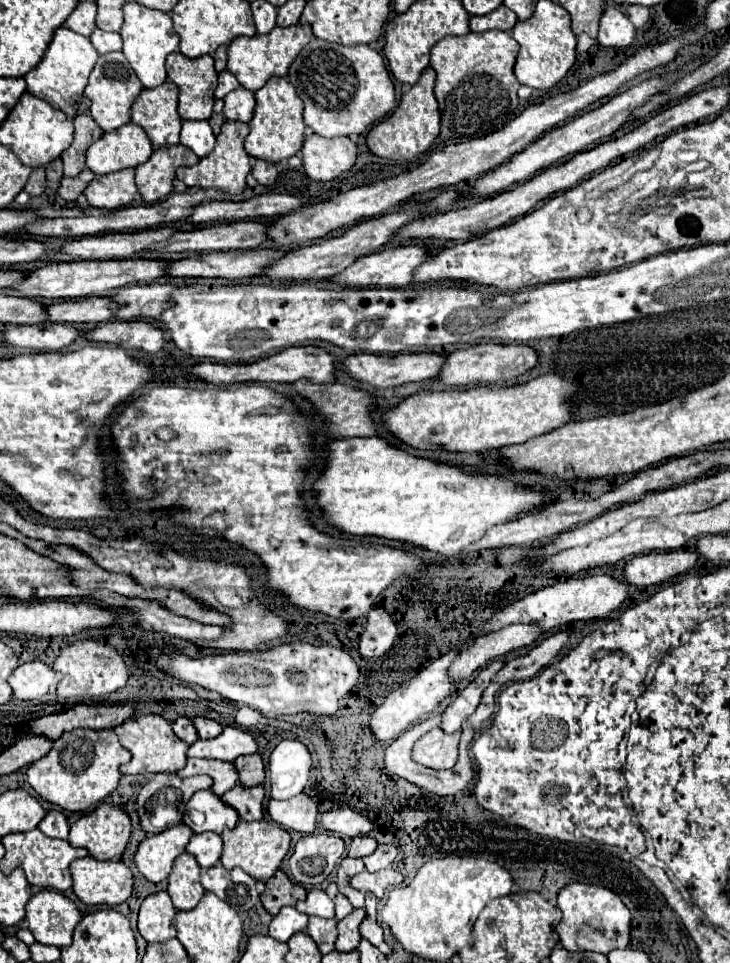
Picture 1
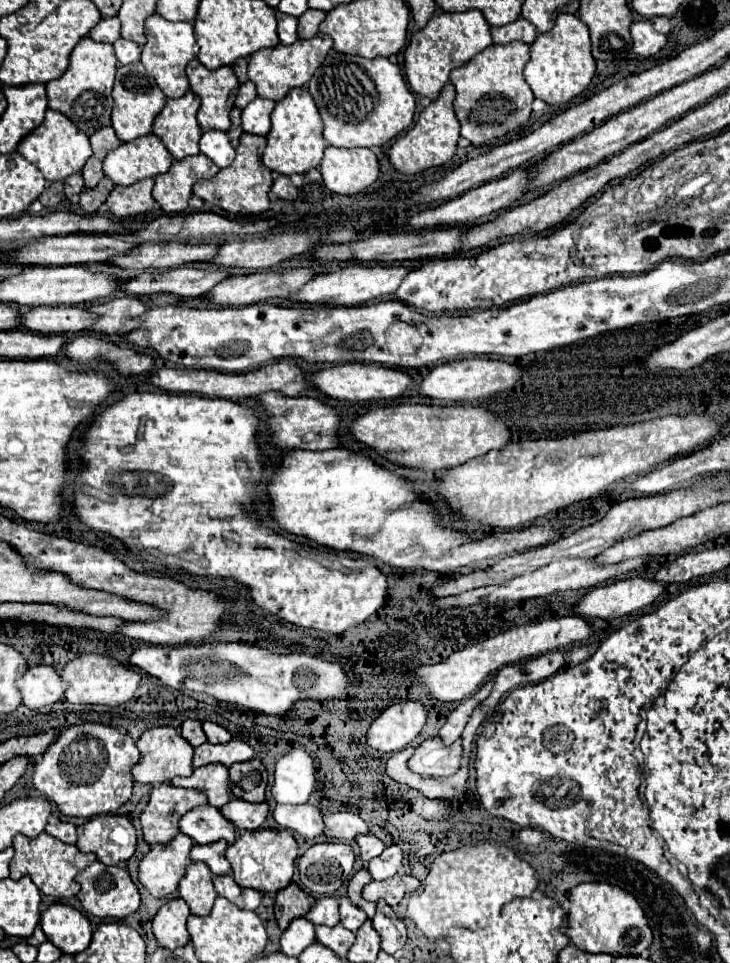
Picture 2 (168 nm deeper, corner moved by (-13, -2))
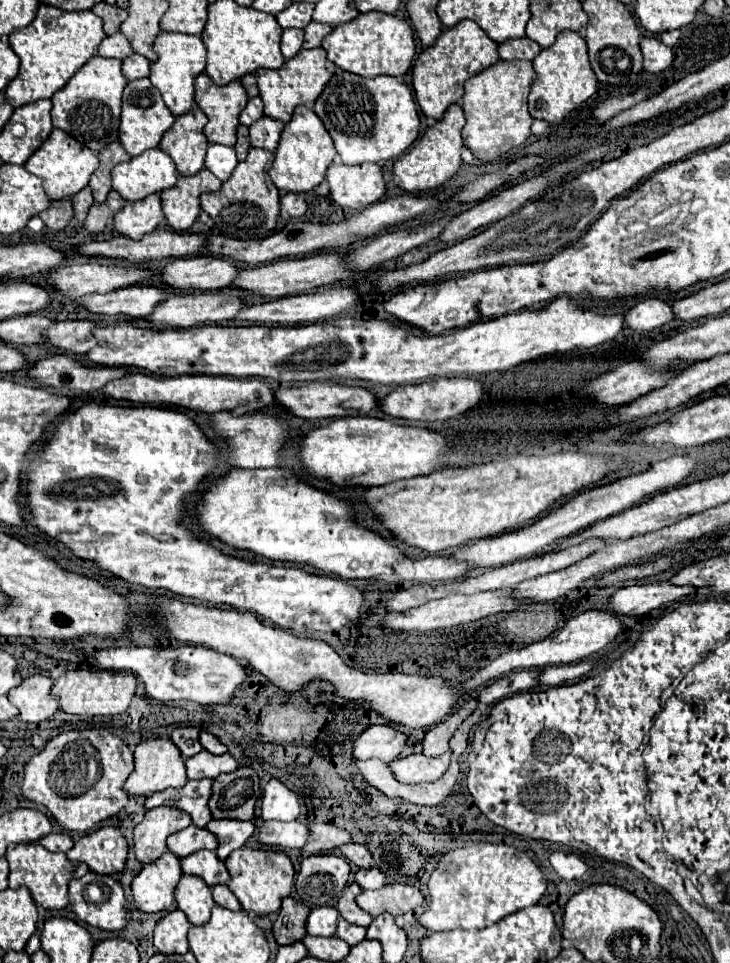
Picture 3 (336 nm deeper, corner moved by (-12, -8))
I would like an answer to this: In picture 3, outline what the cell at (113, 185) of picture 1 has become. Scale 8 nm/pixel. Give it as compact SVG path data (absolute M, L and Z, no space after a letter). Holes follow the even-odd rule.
M150 194L138 202L126 202L126 206L114 216L114 228L132 240L154 232L164 222L160 194Z

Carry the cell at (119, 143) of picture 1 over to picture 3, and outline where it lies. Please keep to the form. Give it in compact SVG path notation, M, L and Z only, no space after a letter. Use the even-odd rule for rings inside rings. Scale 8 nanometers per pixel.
M152 148L138 158L118 164L112 170L114 190L130 202L144 200L150 194L172 188L178 182L178 172L172 158L160 148Z

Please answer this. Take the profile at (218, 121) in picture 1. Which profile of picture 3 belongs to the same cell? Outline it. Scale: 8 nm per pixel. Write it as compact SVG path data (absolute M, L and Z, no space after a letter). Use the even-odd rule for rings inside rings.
M238 126L238 142L236 142L236 146L234 146L234 150L236 150L236 154L238 154L238 160L244 160L244 158L246 158L248 148L250 148L248 128L246 128L246 126Z

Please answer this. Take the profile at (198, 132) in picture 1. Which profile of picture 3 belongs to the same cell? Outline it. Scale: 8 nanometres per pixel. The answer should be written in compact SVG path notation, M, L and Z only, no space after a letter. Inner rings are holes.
M210 144L208 146L208 154L206 154L206 168L222 182L226 182L232 174L232 170L236 168L238 160L236 160L236 152L230 146L222 146L222 144Z

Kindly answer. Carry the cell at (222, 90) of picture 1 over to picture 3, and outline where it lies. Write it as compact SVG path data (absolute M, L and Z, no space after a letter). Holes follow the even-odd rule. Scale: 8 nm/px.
M250 98L248 106L240 114L240 122L244 126L252 126L262 116L264 116L264 104L262 104L262 100L260 98Z

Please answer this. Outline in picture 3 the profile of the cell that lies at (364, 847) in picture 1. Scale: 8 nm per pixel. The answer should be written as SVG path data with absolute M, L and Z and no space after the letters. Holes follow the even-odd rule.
M344 844L344 846L340 846L340 852L346 860L350 860L358 868L372 866L372 854L362 844Z

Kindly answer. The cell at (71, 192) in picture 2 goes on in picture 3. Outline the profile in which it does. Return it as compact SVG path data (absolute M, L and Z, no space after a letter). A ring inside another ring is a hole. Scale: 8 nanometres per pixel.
M90 188L78 192L76 196L72 196L72 204L74 204L74 212L76 214L86 214L88 208L94 204L94 198L92 198L92 192Z

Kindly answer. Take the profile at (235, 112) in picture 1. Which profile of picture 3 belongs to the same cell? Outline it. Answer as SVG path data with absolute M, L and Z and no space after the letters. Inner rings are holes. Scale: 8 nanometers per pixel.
M268 116L260 118L258 122L254 122L250 126L250 144L254 148L264 148L264 150L272 150L278 146L280 134L282 134L284 124L278 120L270 120Z

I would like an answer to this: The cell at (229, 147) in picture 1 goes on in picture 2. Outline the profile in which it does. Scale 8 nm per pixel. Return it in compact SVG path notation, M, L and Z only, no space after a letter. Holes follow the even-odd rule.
M241 134L239 146L237 146L237 156L231 162L231 166L221 168L215 178L197 182L193 186L193 194L197 194L201 200L211 202L213 206L225 210L229 216L247 216L247 214L261 214L269 208L269 188L273 182L271 170L261 164L261 152L265 148L267 140L265 136L255 136L255 134Z

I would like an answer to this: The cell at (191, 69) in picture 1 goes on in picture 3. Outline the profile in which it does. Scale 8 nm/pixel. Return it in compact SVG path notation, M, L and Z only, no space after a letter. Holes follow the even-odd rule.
M200 74L196 78L196 104L208 116L208 124L204 128L208 142L234 146L236 128L240 124L238 116L248 104L244 86L238 80L218 86L210 80L210 76Z

